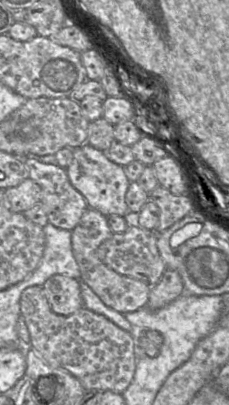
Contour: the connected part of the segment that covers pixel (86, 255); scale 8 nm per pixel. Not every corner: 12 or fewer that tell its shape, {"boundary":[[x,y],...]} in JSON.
{"boundary":[[88,208],[71,231],[84,281],[126,314],[147,306],[151,286],[118,274],[97,249],[112,234]]}

